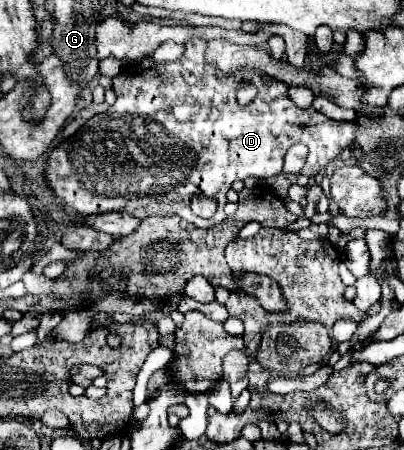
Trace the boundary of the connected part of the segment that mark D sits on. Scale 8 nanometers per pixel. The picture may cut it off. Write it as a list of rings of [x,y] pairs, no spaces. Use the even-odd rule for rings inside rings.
[[[191,38],[187,42],[183,60],[161,64],[169,66],[169,70],[155,72],[153,62],[135,62],[123,66],[121,74],[113,78],[117,106],[111,106],[105,114],[93,116],[75,136],[63,140],[49,152],[45,162],[45,182],[69,210],[75,210],[81,216],[119,210],[125,210],[137,218],[177,214],[199,228],[211,228],[213,222],[219,224],[227,218],[223,212],[225,192],[231,188],[233,180],[245,180],[247,176],[269,178],[281,174],[283,158],[295,142],[309,148],[307,162],[299,172],[307,178],[317,176],[323,166],[327,166],[345,150],[345,146],[355,142],[357,126],[353,120],[333,120],[315,108],[297,108],[287,96],[287,86],[283,82],[277,82],[275,78],[263,76],[255,70],[223,74],[205,62],[205,46],[207,42],[203,38]],[[241,80],[251,82],[259,92],[255,100],[245,106],[241,106],[235,98]],[[193,194],[215,198],[219,202],[217,216],[209,220],[195,216],[189,208]]]

